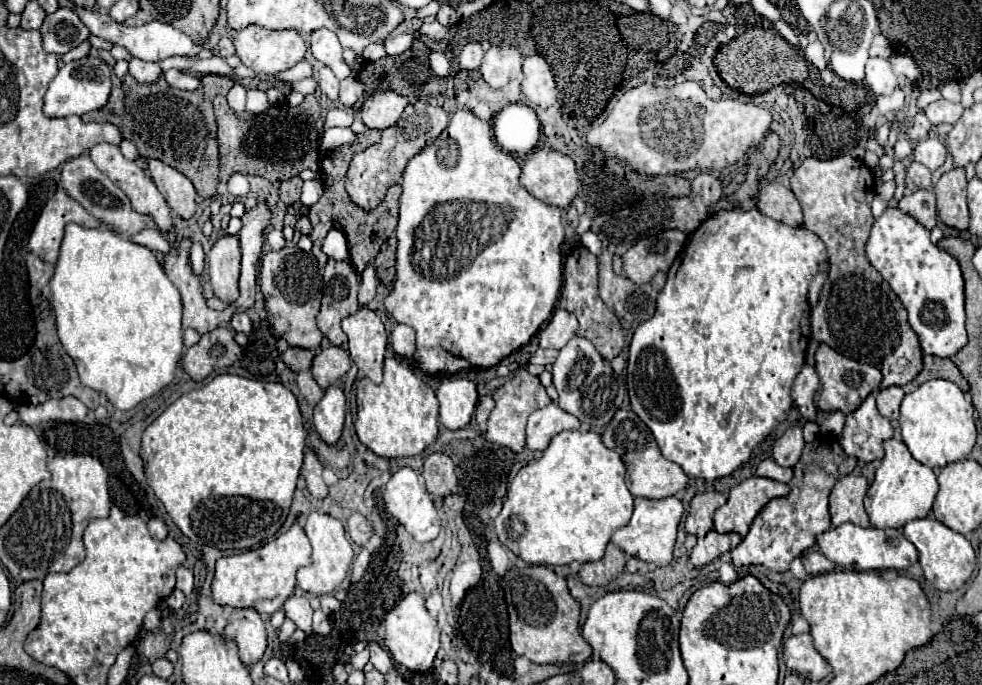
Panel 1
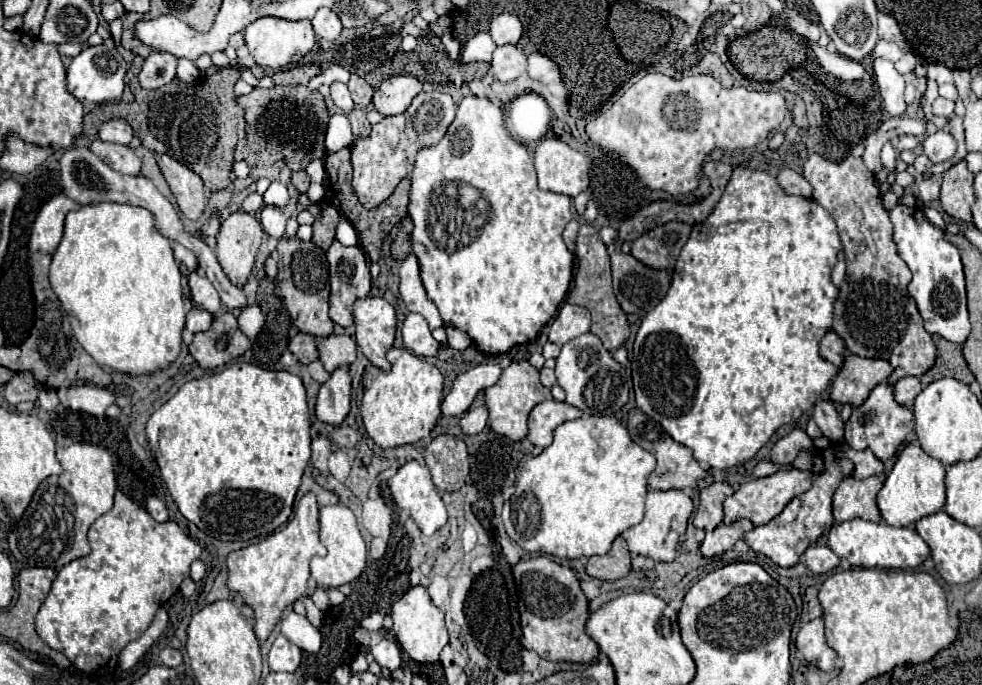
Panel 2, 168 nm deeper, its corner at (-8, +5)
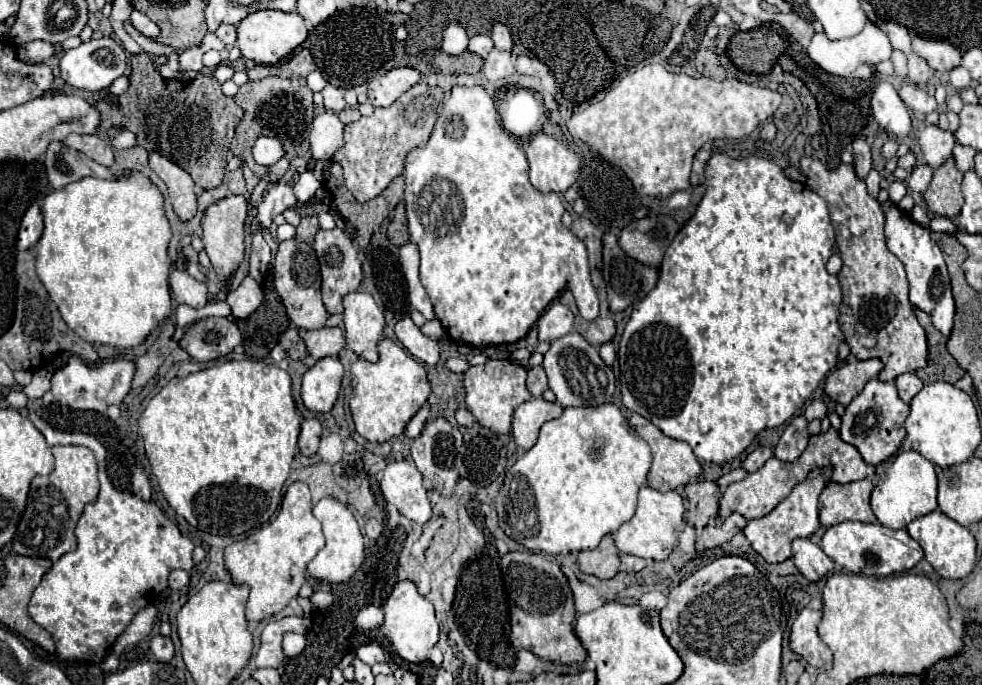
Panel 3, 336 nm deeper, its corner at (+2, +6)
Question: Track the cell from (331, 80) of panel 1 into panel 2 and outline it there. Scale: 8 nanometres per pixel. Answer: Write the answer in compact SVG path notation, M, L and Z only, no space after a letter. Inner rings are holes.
M333 83L331 85L331 99L343 111L353 109L353 101L351 101L351 95L349 95L349 89L347 89L345 83Z

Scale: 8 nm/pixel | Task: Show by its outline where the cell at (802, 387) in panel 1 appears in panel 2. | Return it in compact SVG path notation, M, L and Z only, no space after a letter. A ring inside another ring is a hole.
M817 401L813 407L813 419L819 425L819 429L823 431L823 437L827 437L831 443L843 441L843 425L845 423L841 421L833 403Z

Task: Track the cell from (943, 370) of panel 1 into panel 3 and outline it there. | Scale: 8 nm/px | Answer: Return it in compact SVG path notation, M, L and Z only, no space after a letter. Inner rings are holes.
M915 308L915 316L917 316L919 324L925 328L927 342L929 342L929 362L927 362L925 368L917 370L917 376L925 384L931 384L931 382L937 382L937 380L955 384L965 374L965 370L947 352L947 348L945 348L947 338L941 332L937 332L937 328L933 328L931 316L927 312Z

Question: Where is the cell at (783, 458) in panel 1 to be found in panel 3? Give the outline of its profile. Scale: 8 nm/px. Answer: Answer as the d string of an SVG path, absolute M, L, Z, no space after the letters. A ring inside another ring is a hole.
M757 448L757 450L753 450L753 452L743 460L743 468L745 468L747 472L755 472L755 470L759 470L769 458L773 458L773 450L771 450L771 448Z

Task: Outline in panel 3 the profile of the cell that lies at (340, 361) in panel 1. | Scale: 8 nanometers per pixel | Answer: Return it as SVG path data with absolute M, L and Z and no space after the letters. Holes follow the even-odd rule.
M319 328L305 332L307 352L319 360L325 356L337 356L345 348L345 334L341 328Z

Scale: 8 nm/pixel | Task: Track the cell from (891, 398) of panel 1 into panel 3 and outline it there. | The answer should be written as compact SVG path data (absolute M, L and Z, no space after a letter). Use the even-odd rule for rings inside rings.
M905 372L901 376L895 378L895 384L897 384L897 390L899 390L899 396L903 402L911 402L913 396L923 388L923 382L921 378L915 374L915 372Z

